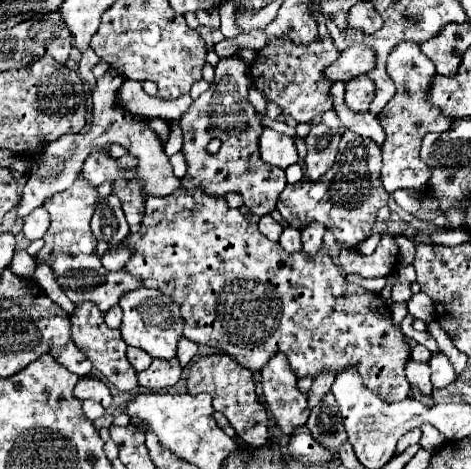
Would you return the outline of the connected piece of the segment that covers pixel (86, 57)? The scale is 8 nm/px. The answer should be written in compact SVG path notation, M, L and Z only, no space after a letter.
M87 49L85 53L83 53L83 57L81 57L81 61L79 61L79 75L81 75L81 79L87 83L87 87L89 87L89 91L93 91L93 87L95 87L95 77L93 77L93 65L97 65L99 63L99 57L91 51L91 49Z

